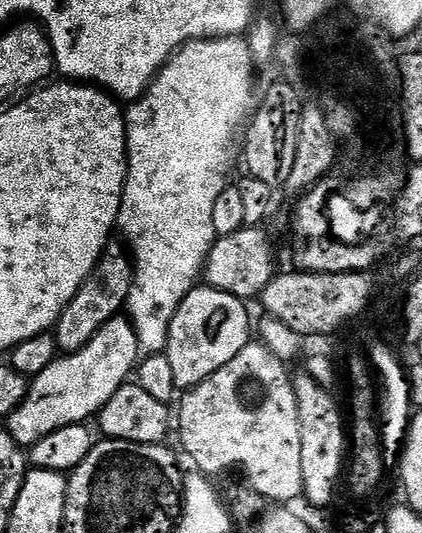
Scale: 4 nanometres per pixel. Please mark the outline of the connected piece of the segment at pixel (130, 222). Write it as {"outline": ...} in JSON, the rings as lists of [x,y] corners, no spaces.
{"outline":[[[223,38],[220,40],[191,40],[190,43],[182,45],[177,52],[171,56],[170,61],[158,71],[149,88],[143,92],[139,100],[133,101],[125,109],[126,117],[126,185],[122,191],[122,205],[118,215],[117,231],[126,235],[125,243],[132,253],[134,266],[134,281],[130,287],[130,293],[126,299],[125,311],[128,313],[130,325],[138,339],[138,347],[146,354],[165,353],[168,342],[168,330],[180,302],[199,283],[203,275],[208,254],[214,248],[216,233],[212,226],[212,206],[216,206],[216,198],[228,186],[226,175],[234,168],[234,152],[236,156],[236,144],[234,139],[239,139],[240,133],[247,127],[248,121],[256,108],[256,92],[254,96],[254,68],[256,61],[250,55],[250,49],[246,46],[245,39]]]}

